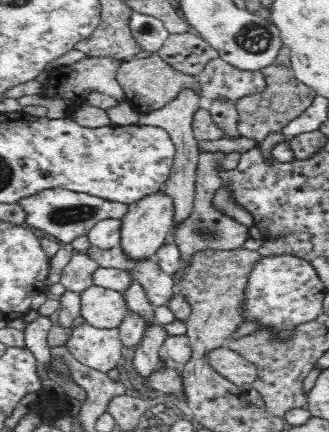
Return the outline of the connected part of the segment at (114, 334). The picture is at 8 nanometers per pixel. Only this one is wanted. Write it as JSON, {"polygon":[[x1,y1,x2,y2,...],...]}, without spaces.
{"polygon":[[78,325,67,341,70,353,82,364,108,373,121,358,122,342,119,329,97,329]]}

